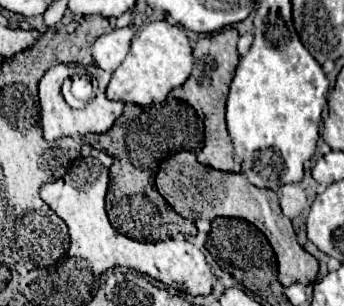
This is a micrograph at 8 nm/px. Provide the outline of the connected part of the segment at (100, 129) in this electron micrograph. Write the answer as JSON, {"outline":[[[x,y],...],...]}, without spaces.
{"outline":[[[56,65],[56,67],[50,67],[40,81],[40,121],[42,121],[46,141],[54,141],[54,139],[60,139],[64,135],[74,137],[74,135],[86,135],[86,133],[106,133],[114,125],[114,121],[122,115],[124,103],[122,101],[110,101],[106,97],[106,85],[110,81],[108,71],[102,71],[96,67],[98,93],[84,109],[70,109],[68,103],[64,101],[62,93],[60,93],[60,87],[68,75],[72,75],[70,65]]]}

